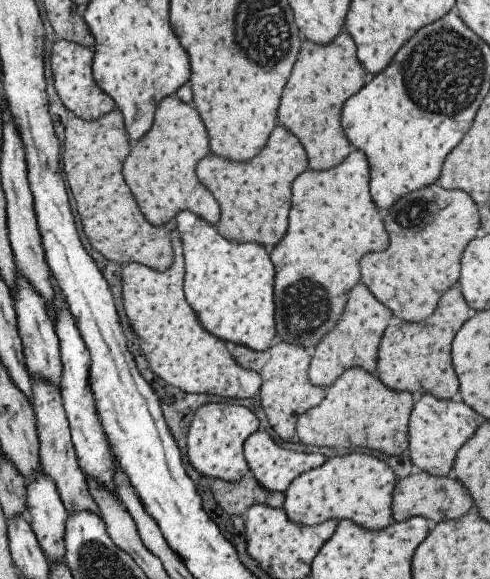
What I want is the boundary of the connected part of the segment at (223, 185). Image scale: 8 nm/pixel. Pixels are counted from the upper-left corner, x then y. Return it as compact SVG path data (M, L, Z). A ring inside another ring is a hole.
M279 125L271 131L257 157L247 161L247 165L223 161L213 155L203 157L203 161L197 165L197 179L205 189L217 191L213 197L221 209L221 219L216 227L219 235L235 243L251 241L265 247L277 245L287 229L287 211L291 205L289 185L299 173L305 171L305 167L307 161L301 143Z

